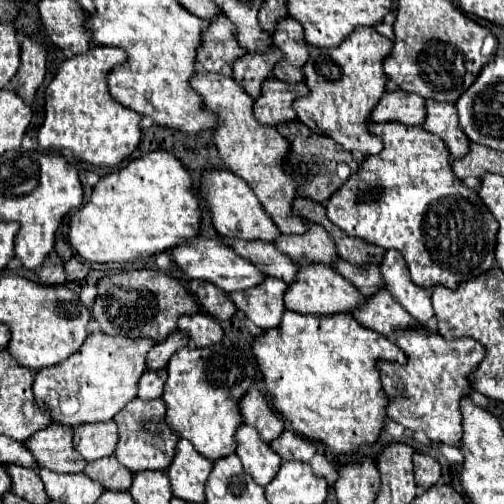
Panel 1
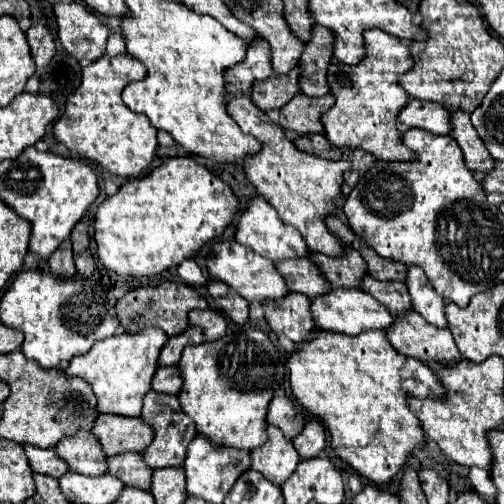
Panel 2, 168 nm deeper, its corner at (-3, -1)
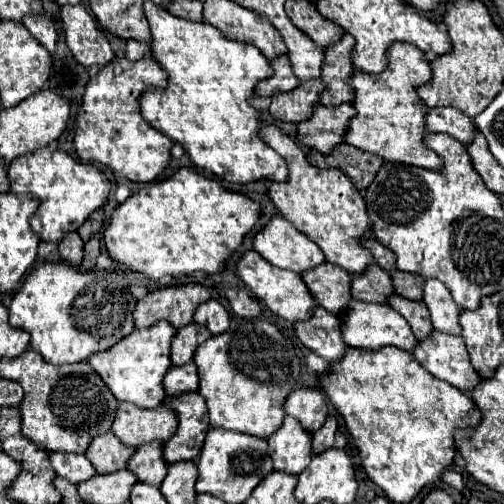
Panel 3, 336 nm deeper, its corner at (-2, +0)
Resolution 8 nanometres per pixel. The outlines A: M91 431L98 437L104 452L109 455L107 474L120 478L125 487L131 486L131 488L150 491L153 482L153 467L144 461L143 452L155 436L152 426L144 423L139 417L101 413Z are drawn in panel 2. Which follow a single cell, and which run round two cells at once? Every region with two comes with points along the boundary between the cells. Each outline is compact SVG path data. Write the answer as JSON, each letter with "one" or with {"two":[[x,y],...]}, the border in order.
{"A":{"two":[[142,453],[140,451],[124,451],[109,457]]}}

